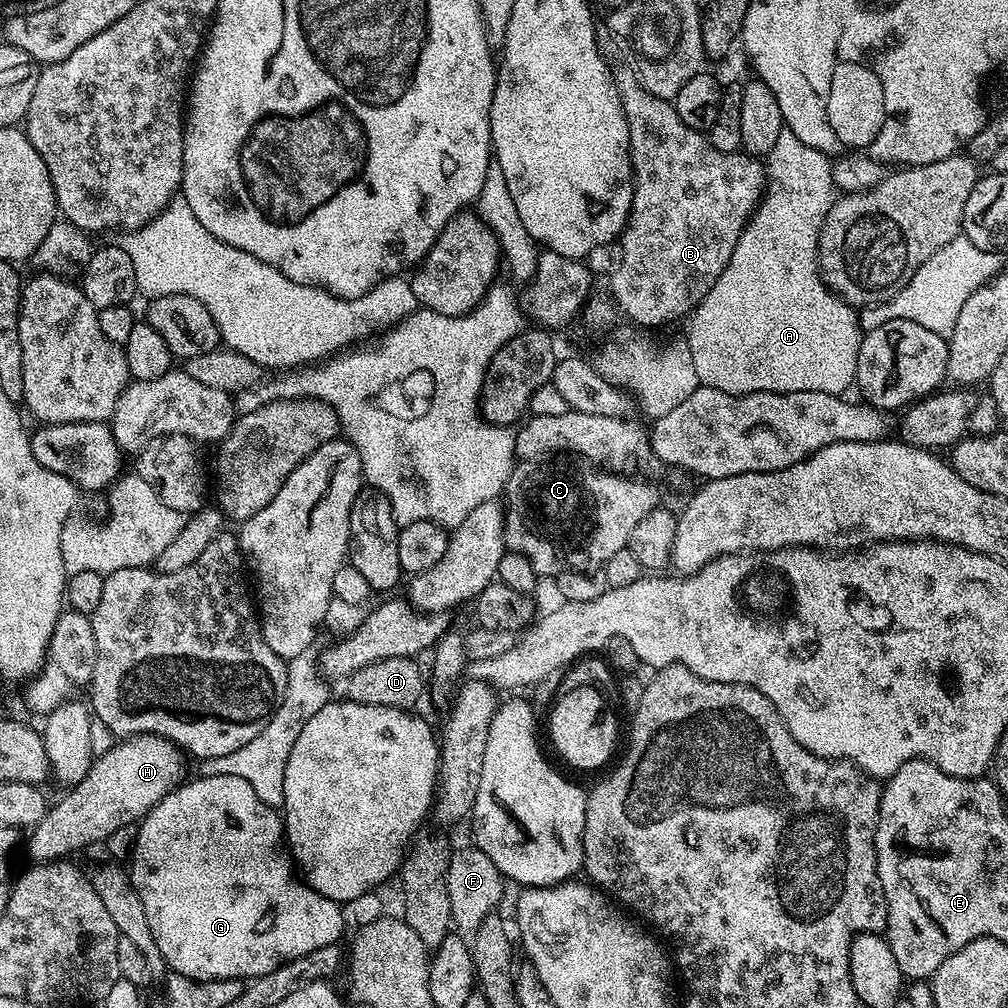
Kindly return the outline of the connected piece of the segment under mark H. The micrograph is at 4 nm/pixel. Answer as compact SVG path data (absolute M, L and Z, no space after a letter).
M141 734L139 736L129 736L116 742L109 752L104 752L95 757L92 768L78 782L67 789L68 792L56 805L54 803L47 809L45 815L36 823L36 827L31 829L28 840L28 852L36 862L45 860L58 860L71 857L71 852L76 852L79 848L84 848L87 844L103 845L118 830L118 826L136 824L144 819L144 816L158 801L171 792L173 788L179 788L184 776L184 760L186 756L176 745L169 740L163 740L160 736L151 734Z

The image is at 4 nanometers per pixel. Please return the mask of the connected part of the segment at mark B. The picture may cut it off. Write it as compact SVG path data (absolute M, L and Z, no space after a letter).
M617 71L615 78L628 123L634 194L628 222L618 237L620 269L612 276L610 296L615 307L633 320L629 320L633 325L652 330L648 328L680 320L684 315L685 319L695 312L714 282L718 282L742 230L748 225L749 216L765 195L766 168L757 157L743 151L723 153L716 149L705 133L695 132L678 118L673 101L650 94L637 77L628 72Z

